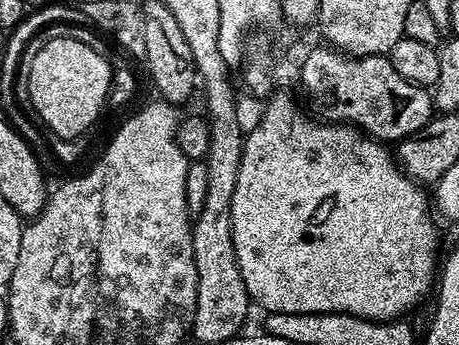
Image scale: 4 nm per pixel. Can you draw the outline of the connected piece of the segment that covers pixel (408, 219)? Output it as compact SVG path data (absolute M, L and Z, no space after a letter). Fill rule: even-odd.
M276 95L268 100L270 103L266 105L261 120L254 125L253 132L245 135L239 177L235 181L235 197L231 201L235 257L239 261L239 273L243 273L243 285L247 285L250 300L256 306L258 303L265 313L347 313L360 319L400 320L404 311L411 310L428 293L432 283L434 286L435 276L439 271L438 220L431 210L430 196L429 199L425 196L426 188L418 185L401 170L390 148L389 151L385 148L388 146L384 142L366 135L364 131L352 125L318 121L316 118L308 119L293 104L291 96Z

